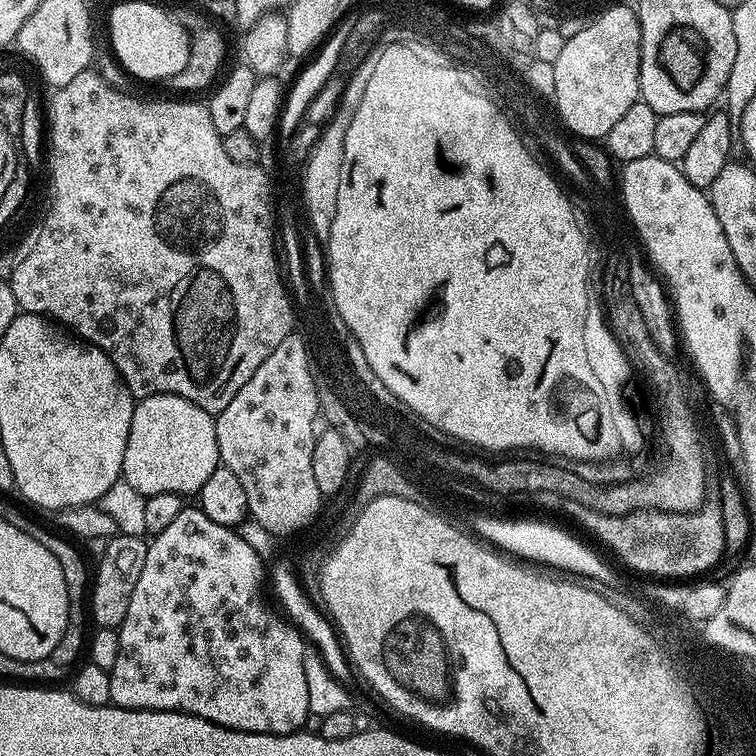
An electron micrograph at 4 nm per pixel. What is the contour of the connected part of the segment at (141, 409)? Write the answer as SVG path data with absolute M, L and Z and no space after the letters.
M146 396L137 403L126 442L122 479L141 497L171 492L185 498L191 497L191 492L192 495L199 493L200 488L206 486L206 478L210 478L218 467L221 467L221 462L213 413L194 406L194 402L181 396Z

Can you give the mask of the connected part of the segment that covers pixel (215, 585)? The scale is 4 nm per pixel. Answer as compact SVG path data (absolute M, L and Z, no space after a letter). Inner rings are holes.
M185 506L166 526L166 530L155 533L151 537L146 562L142 565L142 575L134 586L134 595L130 597L130 610L126 610L126 618L118 629L120 645L118 646L118 662L110 669L110 698L118 708L134 710L166 710L167 712L185 712L198 718L206 718L218 726L233 728L239 732L265 732L266 734L290 734L299 732L310 720L308 699L306 698L306 666L304 665L305 637L300 628L289 622L283 615L271 612L264 605L266 594L266 564L263 564L261 553L256 551L250 542L242 542L235 528L218 526L199 506Z

